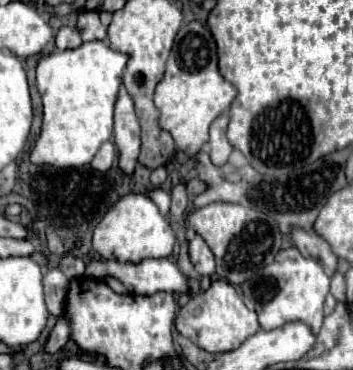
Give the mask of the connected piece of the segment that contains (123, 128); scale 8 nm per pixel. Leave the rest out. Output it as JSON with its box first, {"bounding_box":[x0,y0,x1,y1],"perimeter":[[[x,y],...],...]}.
{"bounding_box":[114,87,140,175],"perimeter":[[[120,87],[120,95],[114,111],[114,145],[118,149],[118,165],[126,175],[134,173],[140,153],[140,125],[132,107],[132,99],[124,87]]]}

